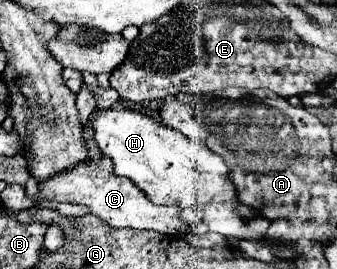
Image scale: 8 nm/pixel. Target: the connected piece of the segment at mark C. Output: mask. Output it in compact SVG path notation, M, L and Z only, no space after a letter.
M102 156L96 160L80 162L78 166L56 174L56 178L46 178L46 182L38 184L38 196L48 202L66 202L86 206L90 214L102 218L112 228L136 228L136 230L156 230L160 234L186 232L188 226L178 220L178 206L156 206L152 204L130 178L118 178L114 174L110 158Z

